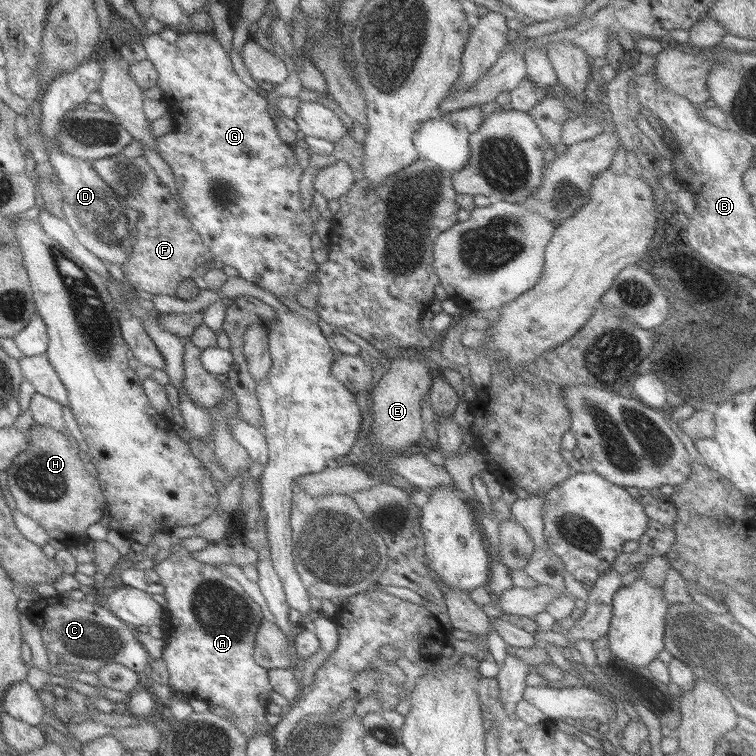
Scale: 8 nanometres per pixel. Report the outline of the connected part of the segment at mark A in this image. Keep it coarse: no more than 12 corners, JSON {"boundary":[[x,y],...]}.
{"boundary":[[177,540],[163,585],[169,688],[270,734],[259,607]]}

